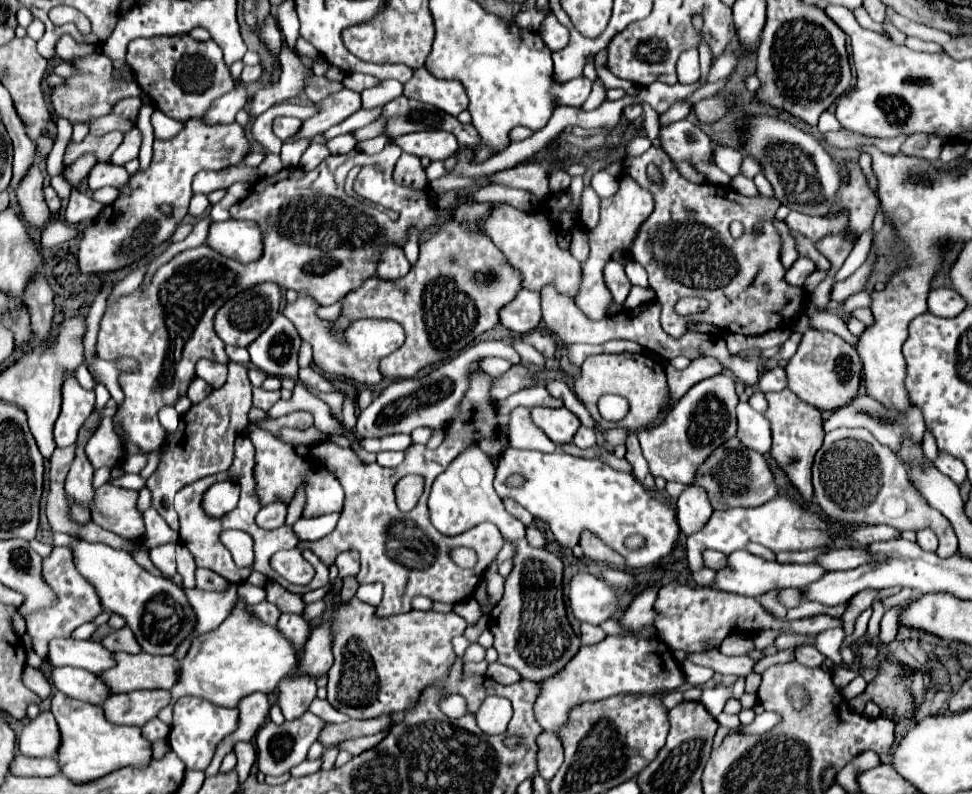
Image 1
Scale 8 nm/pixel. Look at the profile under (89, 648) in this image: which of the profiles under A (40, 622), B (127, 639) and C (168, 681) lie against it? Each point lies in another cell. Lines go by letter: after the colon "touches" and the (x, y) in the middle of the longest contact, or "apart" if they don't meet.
A: touches (54, 639)
B: touches (106, 647)
C: touches (110, 667)

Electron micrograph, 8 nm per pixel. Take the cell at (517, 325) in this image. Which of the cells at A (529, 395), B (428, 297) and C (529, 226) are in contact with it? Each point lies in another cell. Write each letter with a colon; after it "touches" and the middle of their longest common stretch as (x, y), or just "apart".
A: apart
B: touches (506, 305)
C: touches (531, 289)

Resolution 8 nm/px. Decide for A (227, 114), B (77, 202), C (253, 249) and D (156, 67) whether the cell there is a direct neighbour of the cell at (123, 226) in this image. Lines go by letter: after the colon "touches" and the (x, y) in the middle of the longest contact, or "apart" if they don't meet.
A: touches (216, 123)
B: touches (96, 217)
C: apart
D: touches (192, 117)

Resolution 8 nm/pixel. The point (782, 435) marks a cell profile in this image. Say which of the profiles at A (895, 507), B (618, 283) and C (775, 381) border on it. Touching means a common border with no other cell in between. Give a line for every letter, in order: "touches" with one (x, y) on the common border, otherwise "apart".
A: touches (812, 465)
B: apart
C: touches (775, 391)

